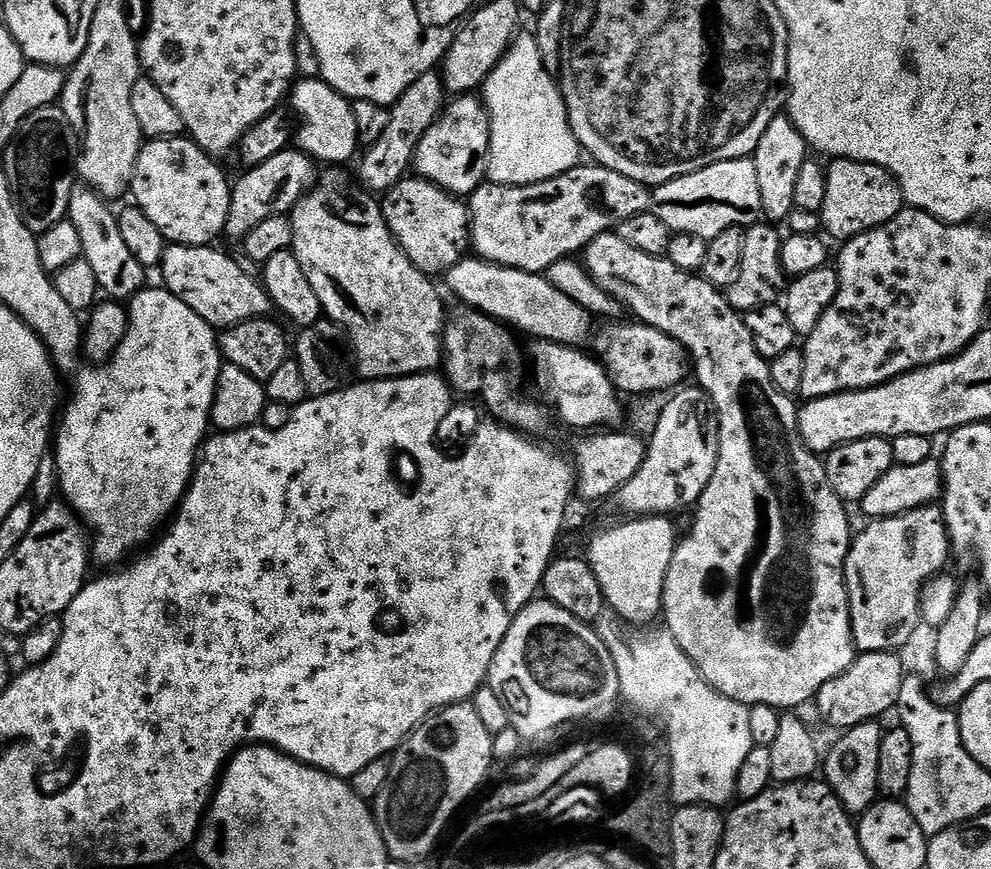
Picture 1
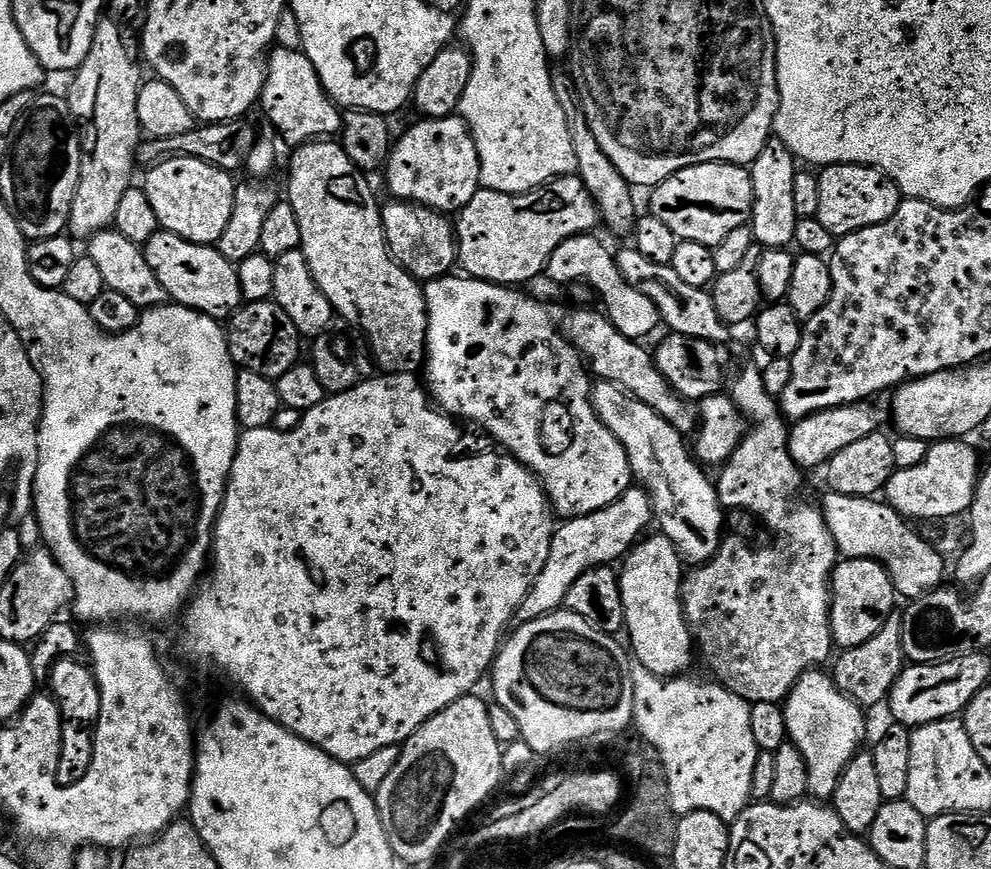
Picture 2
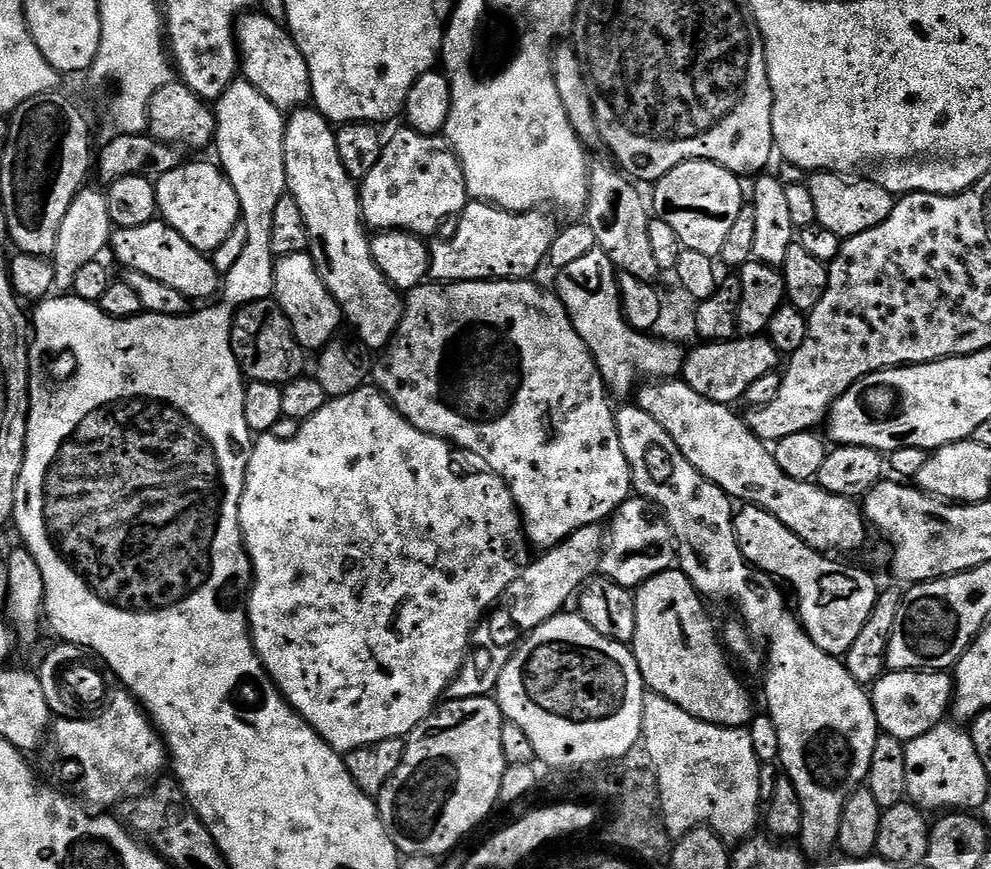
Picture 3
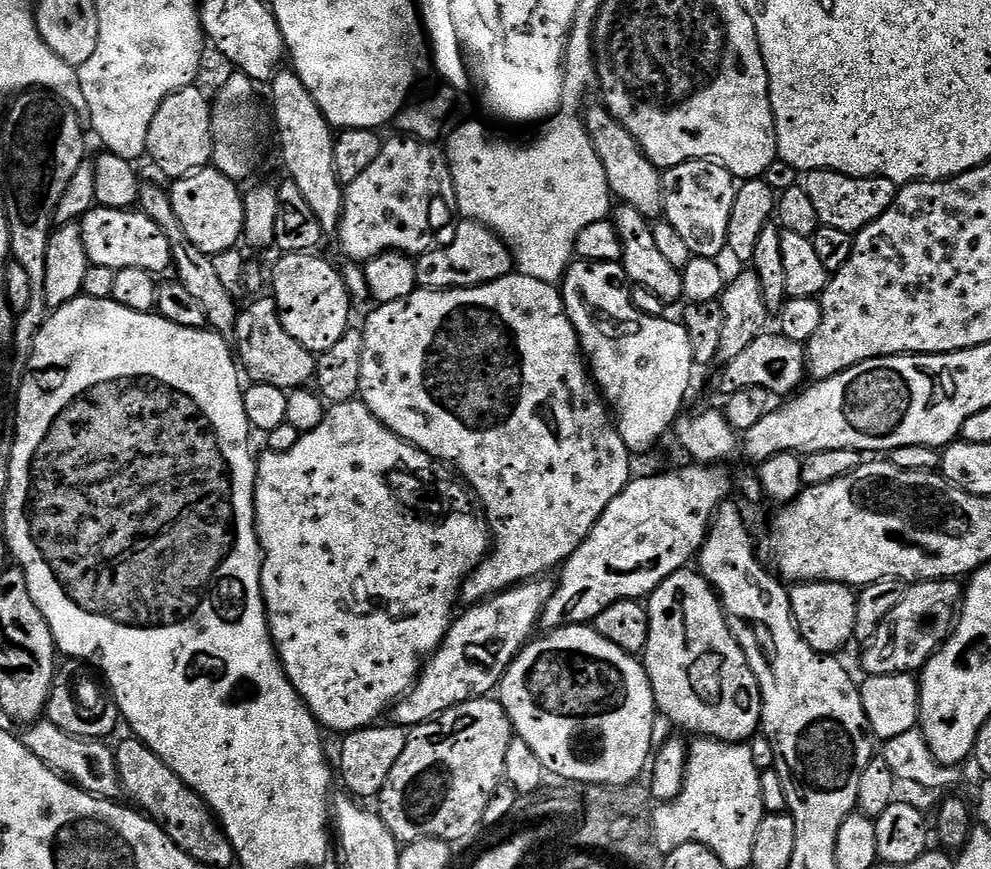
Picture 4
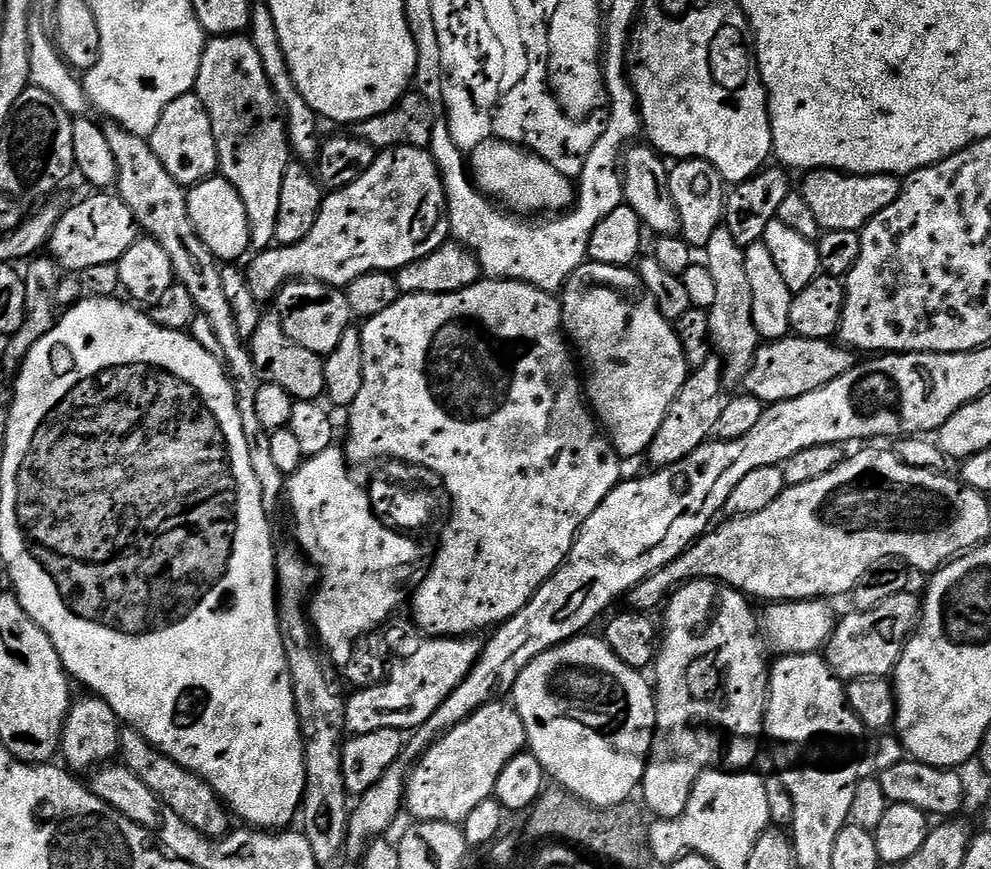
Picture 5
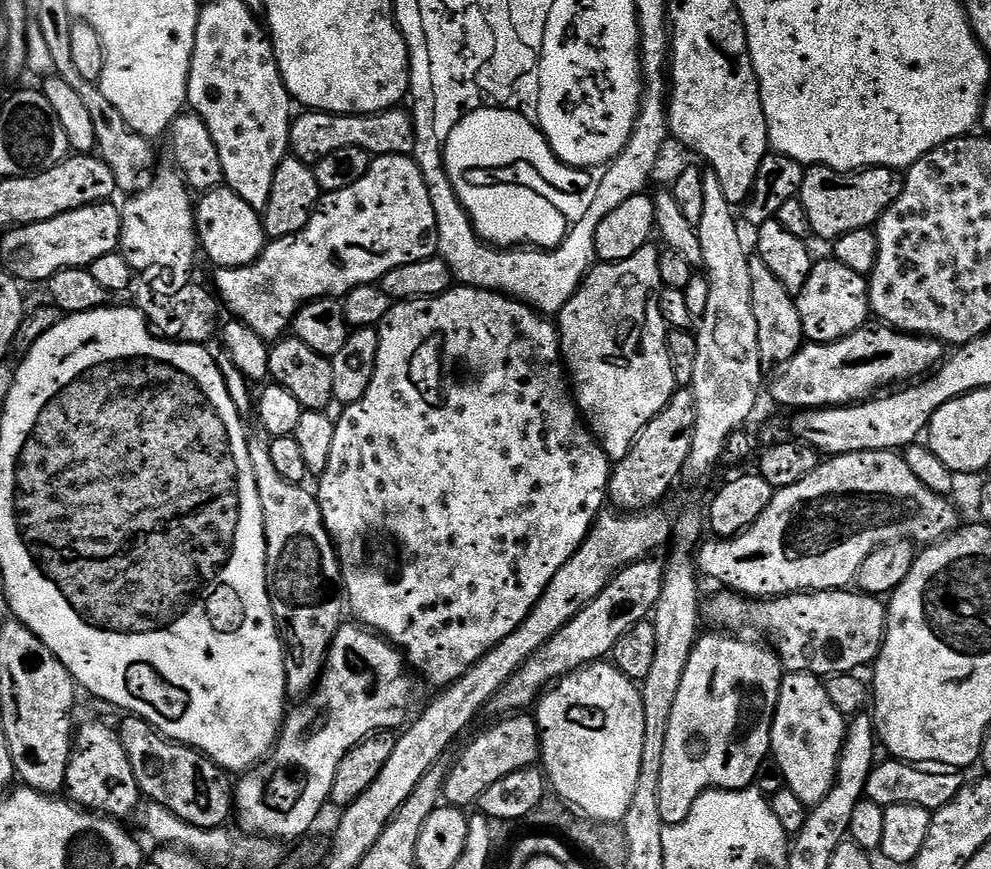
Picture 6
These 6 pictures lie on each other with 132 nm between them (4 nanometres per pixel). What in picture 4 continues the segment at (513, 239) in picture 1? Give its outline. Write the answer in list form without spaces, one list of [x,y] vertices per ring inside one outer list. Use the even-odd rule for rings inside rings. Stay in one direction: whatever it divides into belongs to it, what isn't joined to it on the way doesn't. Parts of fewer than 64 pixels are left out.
[[[461,219],[459,223],[452,241],[445,248],[433,247],[416,260],[416,283],[421,289],[429,292],[447,292],[450,288],[477,288],[483,284],[501,280],[503,276],[513,271],[512,254],[496,233],[473,220]]]

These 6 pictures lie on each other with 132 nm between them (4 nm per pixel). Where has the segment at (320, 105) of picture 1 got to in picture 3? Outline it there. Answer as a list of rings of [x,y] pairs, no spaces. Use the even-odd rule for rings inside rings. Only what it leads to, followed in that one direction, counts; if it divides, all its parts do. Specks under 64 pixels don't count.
[[[252,10],[234,25],[238,68],[243,79],[248,80],[281,110],[305,107],[312,100],[310,70],[302,50],[293,42],[291,35],[278,23],[265,16],[263,11]]]

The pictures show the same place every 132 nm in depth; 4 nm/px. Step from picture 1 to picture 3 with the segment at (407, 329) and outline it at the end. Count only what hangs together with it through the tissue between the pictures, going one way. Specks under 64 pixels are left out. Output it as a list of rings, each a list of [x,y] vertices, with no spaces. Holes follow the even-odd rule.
[[[315,107],[295,109],[285,126],[285,168],[287,195],[298,202],[302,222],[308,231],[308,255],[316,263],[322,282],[338,302],[340,315],[369,350],[383,350],[394,338],[404,317],[401,293],[378,270],[372,257],[370,232],[360,215],[357,181],[346,174],[338,158],[333,125]]]

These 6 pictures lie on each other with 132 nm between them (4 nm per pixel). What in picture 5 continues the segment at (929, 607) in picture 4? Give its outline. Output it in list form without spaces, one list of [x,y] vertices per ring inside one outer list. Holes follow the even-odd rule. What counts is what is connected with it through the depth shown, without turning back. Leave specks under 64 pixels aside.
[[[900,592],[870,610],[851,610],[837,619],[836,628],[824,645],[822,655],[840,681],[888,678],[895,673],[896,663],[904,653],[904,645],[920,622],[922,600],[914,592]]]

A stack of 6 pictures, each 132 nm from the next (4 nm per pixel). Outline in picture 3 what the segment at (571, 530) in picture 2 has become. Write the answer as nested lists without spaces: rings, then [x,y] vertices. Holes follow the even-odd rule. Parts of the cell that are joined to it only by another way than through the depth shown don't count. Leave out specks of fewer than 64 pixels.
[[[591,524],[582,530],[574,530],[574,534],[567,536],[561,544],[555,544],[552,548],[541,551],[540,556],[521,568],[518,578],[506,586],[506,590],[496,601],[494,607],[487,613],[485,619],[477,624],[472,632],[472,639],[468,642],[468,653],[460,667],[460,674],[453,678],[446,693],[447,699],[465,700],[466,698],[478,698],[479,696],[492,696],[498,686],[498,678],[502,678],[504,663],[512,657],[513,648],[519,645],[522,636],[542,626],[550,618],[560,615],[565,611],[568,599],[575,597],[580,589],[593,579],[600,571],[600,553],[604,550],[605,533],[600,524]]]

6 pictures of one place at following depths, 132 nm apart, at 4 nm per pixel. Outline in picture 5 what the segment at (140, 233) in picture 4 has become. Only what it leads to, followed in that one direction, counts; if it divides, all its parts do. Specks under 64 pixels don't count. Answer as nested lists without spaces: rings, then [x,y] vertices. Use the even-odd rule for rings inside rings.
[[[100,190],[88,196],[81,204],[65,207],[58,226],[54,226],[48,240],[47,251],[61,269],[78,274],[86,266],[102,266],[102,262],[117,263],[132,243],[138,239],[138,225],[134,214],[120,200],[119,195]],[[112,195],[112,196],[108,196]],[[69,268],[69,270],[68,270]]]

